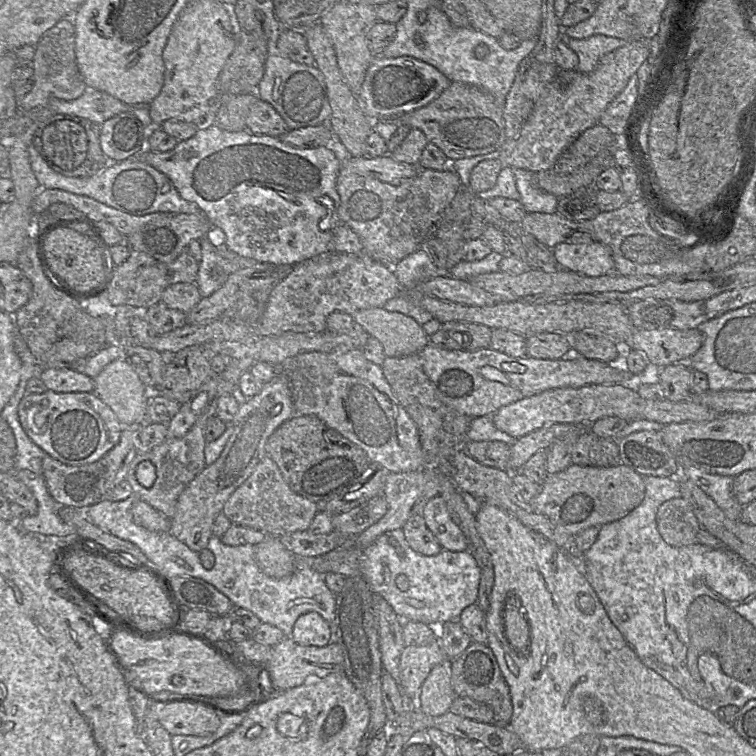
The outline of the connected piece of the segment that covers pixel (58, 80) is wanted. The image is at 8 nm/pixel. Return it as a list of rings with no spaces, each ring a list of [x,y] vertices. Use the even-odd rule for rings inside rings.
[[[62,19],[48,29],[35,46],[32,63],[34,85],[31,91],[19,101],[19,111],[27,112],[47,106],[50,98],[71,101],[83,95],[87,86],[77,65],[75,54],[76,31],[73,19]]]

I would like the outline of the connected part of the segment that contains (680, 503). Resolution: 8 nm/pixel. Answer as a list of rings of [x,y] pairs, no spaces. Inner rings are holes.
[[[682,497],[660,505],[656,523],[662,538],[671,546],[682,547],[698,542],[699,521],[690,503]]]

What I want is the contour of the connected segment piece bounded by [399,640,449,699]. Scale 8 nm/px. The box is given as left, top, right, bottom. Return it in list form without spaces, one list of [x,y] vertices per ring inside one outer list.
[[[439,640],[427,645],[405,646],[400,656],[400,687],[407,699],[416,699],[424,680],[432,668],[447,660]]]

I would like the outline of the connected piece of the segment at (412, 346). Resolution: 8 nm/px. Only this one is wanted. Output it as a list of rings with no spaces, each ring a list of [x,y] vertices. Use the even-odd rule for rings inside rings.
[[[383,307],[367,308],[353,314],[357,328],[377,339],[386,357],[418,354],[429,343],[429,336],[414,318]]]

